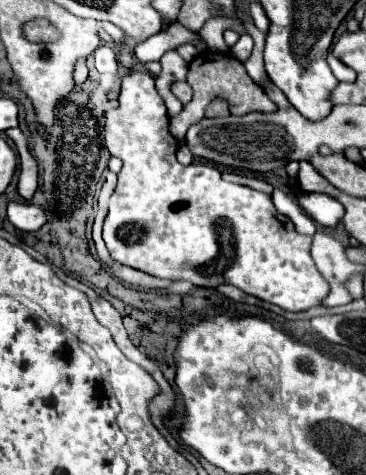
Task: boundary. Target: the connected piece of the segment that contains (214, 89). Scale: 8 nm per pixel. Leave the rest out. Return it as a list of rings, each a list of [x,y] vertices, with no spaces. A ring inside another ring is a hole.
[[[210,54],[208,56],[208,68],[194,68],[194,72],[188,72],[188,80],[186,80],[192,88],[194,88],[194,98],[184,106],[184,110],[174,116],[170,120],[170,132],[174,134],[174,138],[178,138],[180,142],[184,142],[186,130],[200,122],[204,118],[204,108],[216,98],[222,96],[228,100],[230,104],[230,112],[236,116],[242,114],[250,114],[250,112],[274,112],[276,104],[266,96],[266,92],[248,76],[248,72],[244,70],[244,64],[240,60],[236,60],[234,56],[228,54],[228,58],[224,54]],[[228,66],[228,72],[226,72]]]

